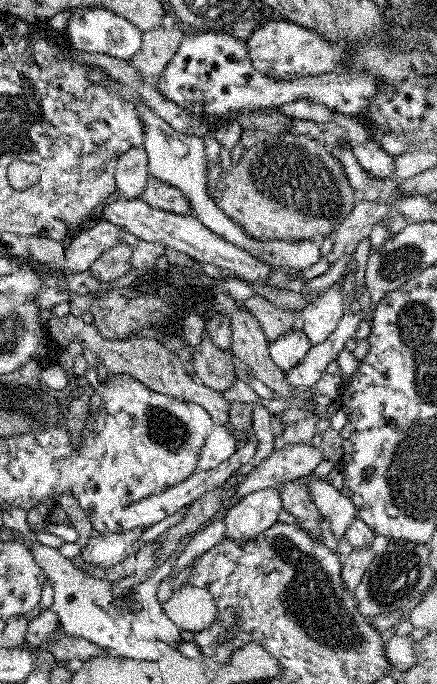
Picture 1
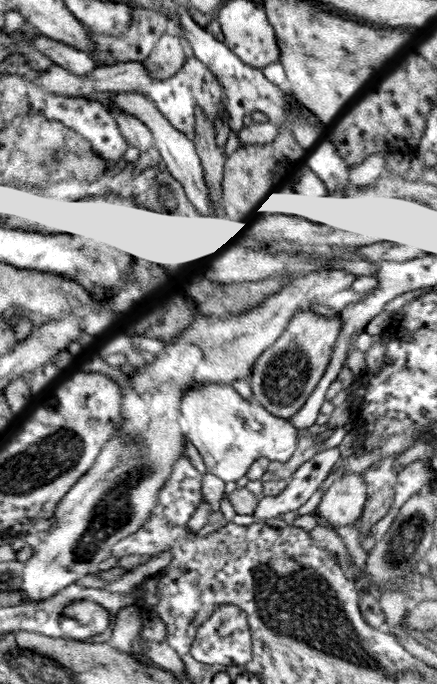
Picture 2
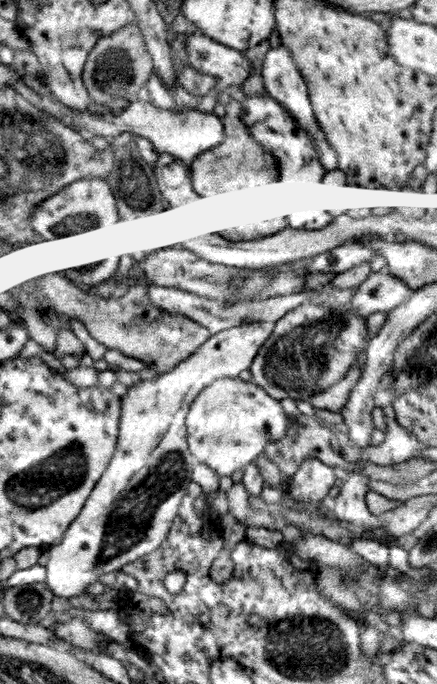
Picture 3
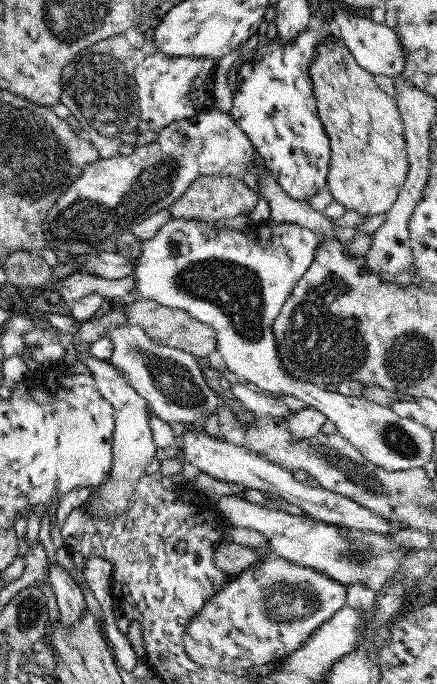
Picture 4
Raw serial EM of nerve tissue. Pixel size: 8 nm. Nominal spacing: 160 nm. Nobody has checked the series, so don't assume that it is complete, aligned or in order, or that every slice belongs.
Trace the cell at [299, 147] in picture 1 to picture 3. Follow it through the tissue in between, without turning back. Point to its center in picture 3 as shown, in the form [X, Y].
[240, 174]

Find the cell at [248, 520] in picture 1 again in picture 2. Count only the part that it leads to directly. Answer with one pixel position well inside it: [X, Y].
[308, 477]

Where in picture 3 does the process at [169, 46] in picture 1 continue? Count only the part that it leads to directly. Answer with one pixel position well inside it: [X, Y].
[116, 69]

